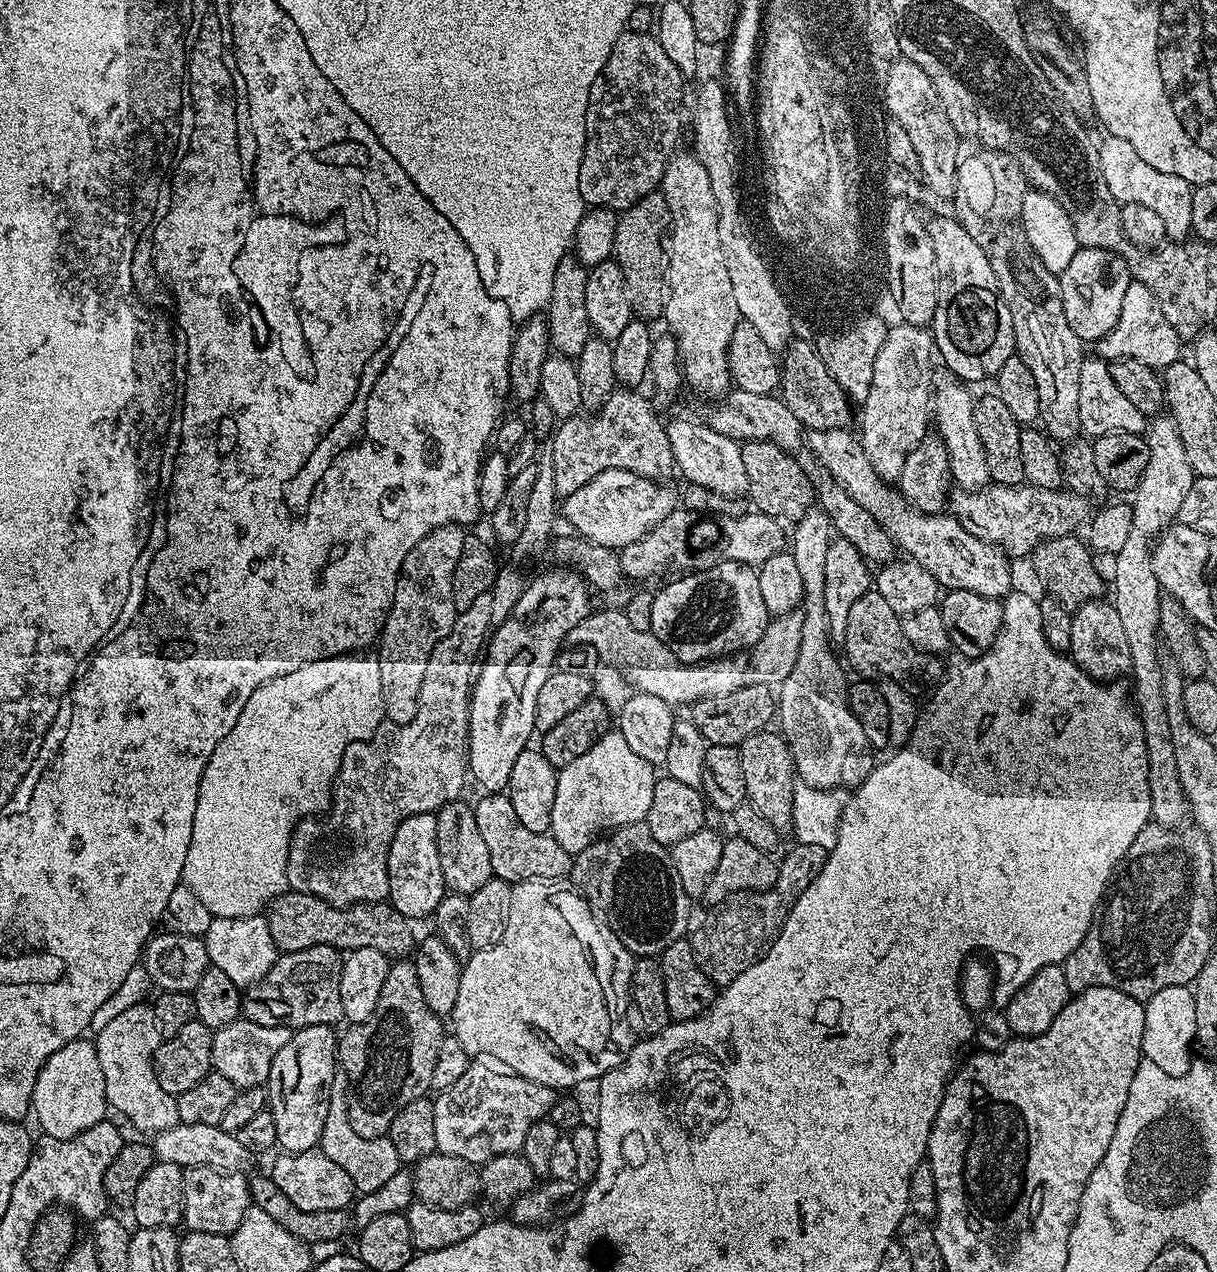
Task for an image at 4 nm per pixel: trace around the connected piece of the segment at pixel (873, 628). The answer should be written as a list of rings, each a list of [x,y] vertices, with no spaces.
[[[869,590],[862,594],[862,598],[850,606],[850,614],[845,620],[842,647],[846,664],[848,659],[847,667],[852,667],[857,677],[875,678],[880,682],[893,680],[895,684],[905,685],[912,690],[916,690],[919,684],[935,685],[942,676],[936,656],[916,649],[907,640],[906,635],[902,634],[900,619],[896,612],[890,610],[886,598],[882,598],[876,591]]]

